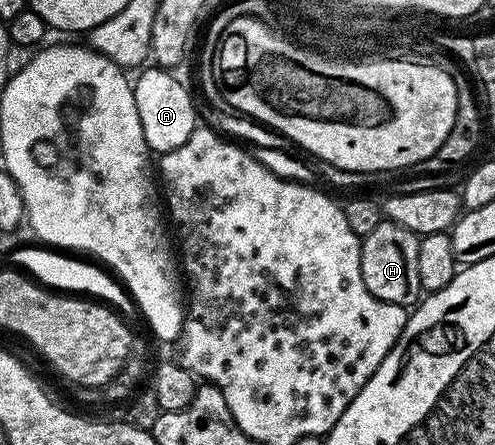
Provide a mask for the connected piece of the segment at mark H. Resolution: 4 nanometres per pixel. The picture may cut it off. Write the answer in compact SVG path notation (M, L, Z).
M381 222L361 240L361 268L363 285L376 299L394 303L406 309L412 308L422 298L419 281L419 236L398 223Z

